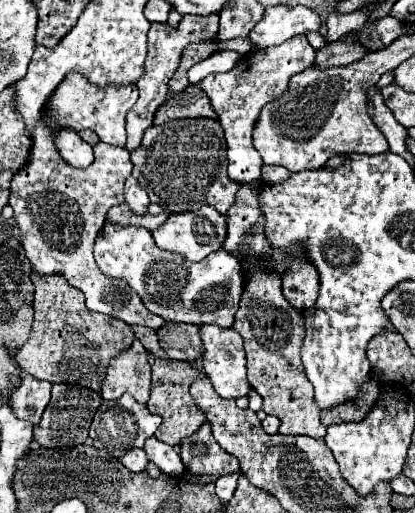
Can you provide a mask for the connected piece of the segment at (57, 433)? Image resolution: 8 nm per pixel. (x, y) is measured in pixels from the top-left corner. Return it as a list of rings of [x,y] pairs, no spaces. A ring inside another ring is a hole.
[[[68,384],[52,386],[52,398],[44,410],[40,424],[34,428],[34,440],[44,448],[74,448],[84,444],[88,438],[92,416],[100,404],[102,404],[102,396],[98,392],[86,390],[82,386],[68,386]]]

